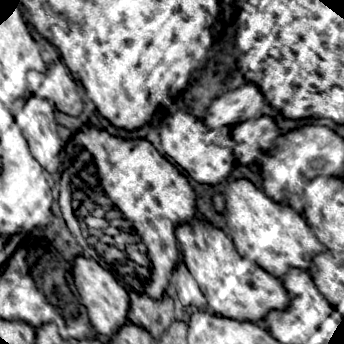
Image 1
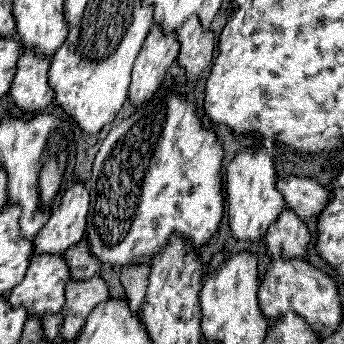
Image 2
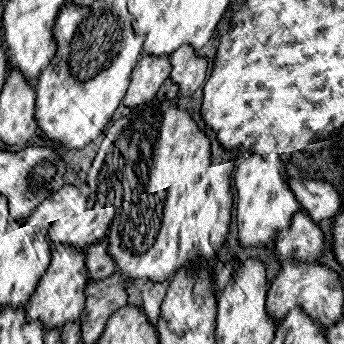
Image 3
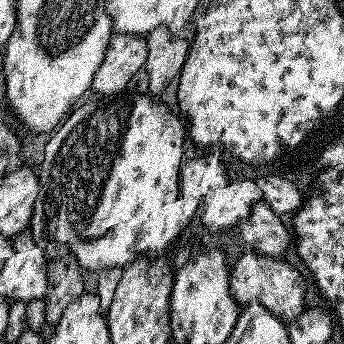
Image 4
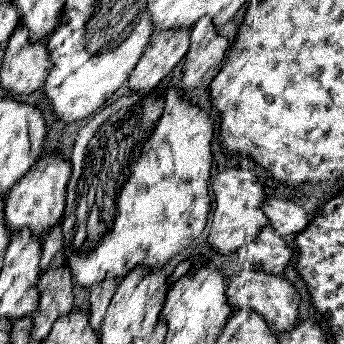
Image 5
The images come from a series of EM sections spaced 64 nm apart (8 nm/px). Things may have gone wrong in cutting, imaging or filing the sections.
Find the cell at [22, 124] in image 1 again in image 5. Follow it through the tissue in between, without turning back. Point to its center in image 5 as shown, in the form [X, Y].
[166, 50]

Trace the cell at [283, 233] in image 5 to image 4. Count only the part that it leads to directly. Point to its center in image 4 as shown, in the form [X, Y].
[283, 196]

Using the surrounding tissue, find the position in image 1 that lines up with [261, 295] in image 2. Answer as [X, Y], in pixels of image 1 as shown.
[281, 202]

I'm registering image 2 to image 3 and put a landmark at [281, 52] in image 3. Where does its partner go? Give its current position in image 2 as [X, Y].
[288, 48]

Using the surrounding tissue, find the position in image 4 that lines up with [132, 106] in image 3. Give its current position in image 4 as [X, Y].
[99, 89]

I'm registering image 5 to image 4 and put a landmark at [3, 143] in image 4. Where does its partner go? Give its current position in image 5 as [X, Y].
[37, 120]

